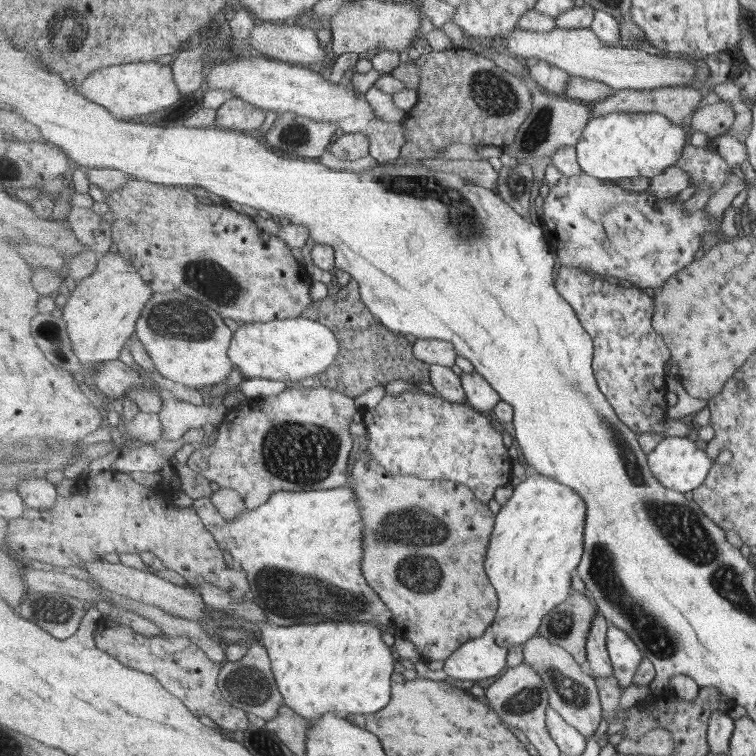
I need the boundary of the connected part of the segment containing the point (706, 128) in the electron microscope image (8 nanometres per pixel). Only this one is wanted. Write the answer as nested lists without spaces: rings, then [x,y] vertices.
[[[721,101],[697,109],[689,123],[695,132],[703,132],[711,139],[727,134],[733,121],[735,121],[735,112],[731,102],[728,104]]]

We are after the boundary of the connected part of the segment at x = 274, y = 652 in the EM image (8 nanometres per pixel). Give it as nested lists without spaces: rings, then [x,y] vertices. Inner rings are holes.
[[[319,622],[317,624],[295,626],[263,626],[263,624],[261,624],[261,628],[258,632],[259,643],[265,648],[271,658],[271,669],[273,674],[275,674],[275,678],[277,678],[279,690],[281,690],[281,694],[283,694],[283,698],[285,698],[285,705],[288,705],[289,708],[293,708],[297,714],[301,714],[303,718],[309,719],[310,721],[319,720],[323,714],[329,712],[335,712],[346,717],[351,714],[375,714],[389,704],[392,698],[393,674],[398,671],[397,655],[393,647],[389,647],[383,642],[381,633],[381,628],[371,622]]]

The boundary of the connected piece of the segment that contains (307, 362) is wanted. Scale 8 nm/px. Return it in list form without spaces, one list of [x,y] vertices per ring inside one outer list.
[[[275,319],[270,323],[244,323],[234,332],[229,356],[244,378],[267,378],[279,382],[305,384],[313,377],[323,376],[339,360],[339,336],[331,327],[316,319]]]

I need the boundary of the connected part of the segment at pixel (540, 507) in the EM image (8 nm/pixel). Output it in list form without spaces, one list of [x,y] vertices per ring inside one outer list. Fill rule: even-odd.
[[[543,474],[526,477],[513,488],[511,498],[496,514],[485,559],[485,570],[499,594],[497,616],[482,637],[461,645],[444,662],[449,679],[469,685],[501,674],[510,647],[535,637],[545,616],[569,598],[573,570],[583,556],[586,509],[581,494]]]

